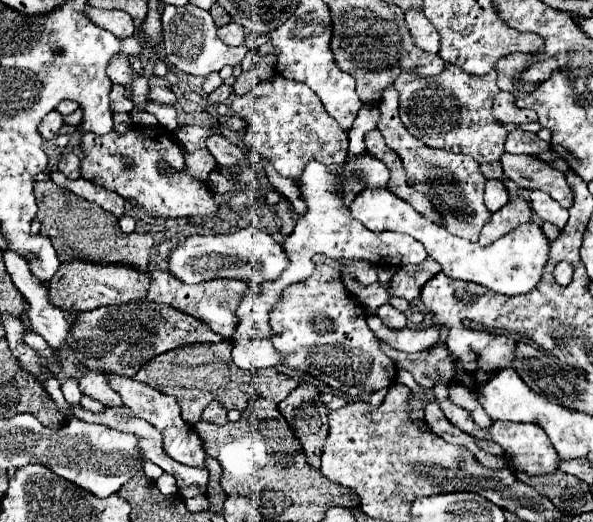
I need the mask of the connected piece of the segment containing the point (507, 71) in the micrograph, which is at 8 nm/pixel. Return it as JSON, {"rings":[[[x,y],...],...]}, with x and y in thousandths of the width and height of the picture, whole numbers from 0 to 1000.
{"rings":[[[867,100],[860,107],[850,107],[836,130],[840,130],[840,165],[850,176],[867,176],[867,172],[887,172],[887,169],[904,169],[911,157],[904,161],[884,161],[874,146],[877,138],[901,115],[901,107],[894,103],[880,103],[880,100]]]}

